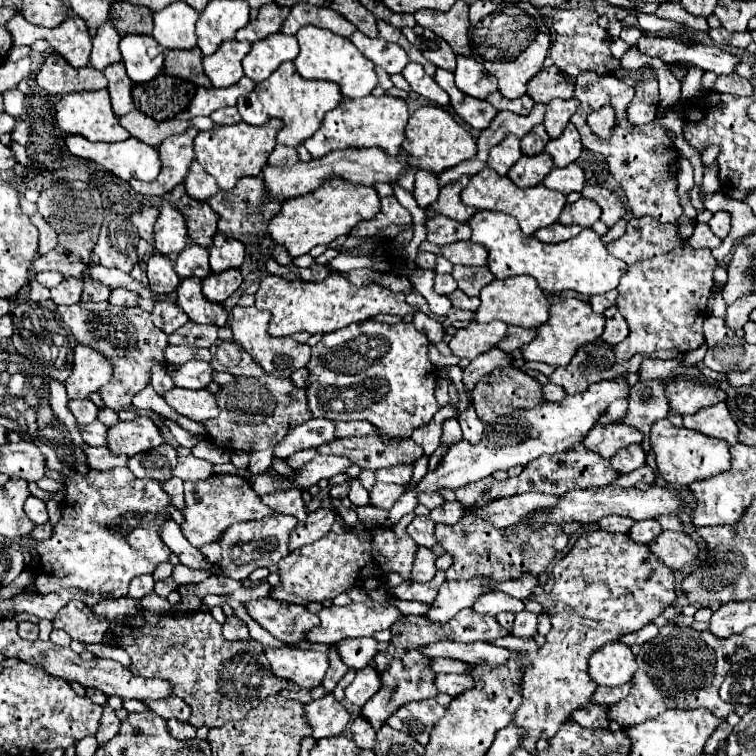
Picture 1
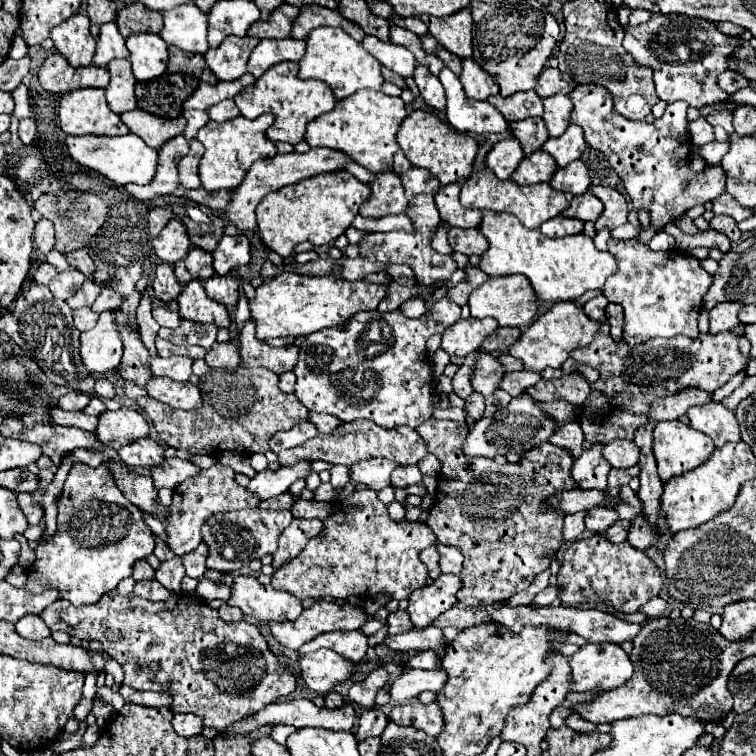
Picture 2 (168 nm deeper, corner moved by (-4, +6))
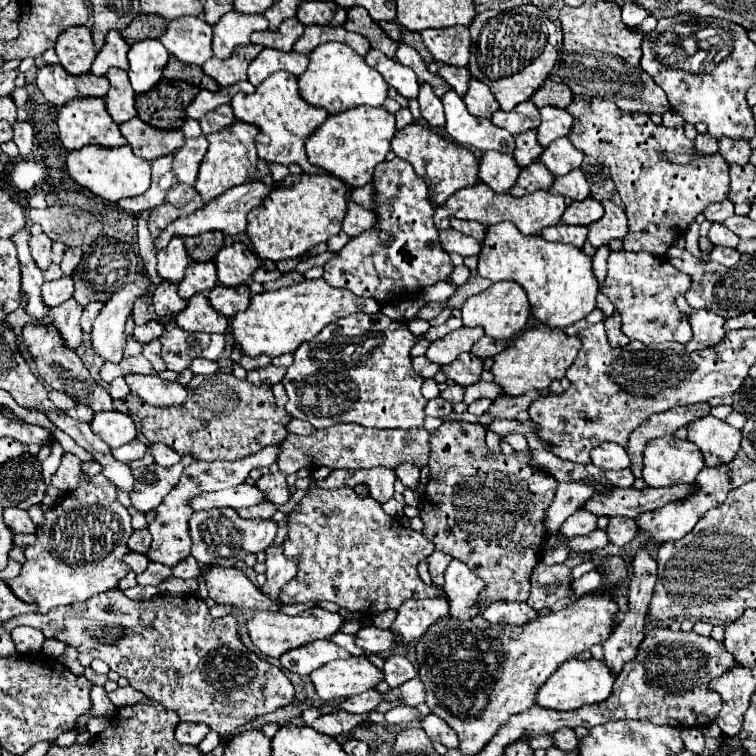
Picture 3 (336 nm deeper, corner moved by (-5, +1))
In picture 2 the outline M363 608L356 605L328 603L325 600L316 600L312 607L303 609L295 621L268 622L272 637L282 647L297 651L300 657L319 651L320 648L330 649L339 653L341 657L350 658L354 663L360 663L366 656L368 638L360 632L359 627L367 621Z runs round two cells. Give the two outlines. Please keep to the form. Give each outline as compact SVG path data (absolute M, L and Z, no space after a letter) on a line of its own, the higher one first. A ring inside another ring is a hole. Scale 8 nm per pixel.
M321 599L316 600L312 607L303 609L295 621L270 621L268 625L272 637L274 637L282 647L297 651L300 646L305 645L306 642L310 640L314 640L314 637L317 637L321 633L359 630L359 627L362 627L364 622L367 621L364 612L363 608L359 608L354 604L349 605L349 603L346 602L344 602L344 604L337 604L336 602L328 603Z
M360 630L349 632L321 633L314 640L306 642L297 649L300 657L319 651L320 648L330 649L339 653L341 657L350 658L354 663L360 663L366 656L368 638Z

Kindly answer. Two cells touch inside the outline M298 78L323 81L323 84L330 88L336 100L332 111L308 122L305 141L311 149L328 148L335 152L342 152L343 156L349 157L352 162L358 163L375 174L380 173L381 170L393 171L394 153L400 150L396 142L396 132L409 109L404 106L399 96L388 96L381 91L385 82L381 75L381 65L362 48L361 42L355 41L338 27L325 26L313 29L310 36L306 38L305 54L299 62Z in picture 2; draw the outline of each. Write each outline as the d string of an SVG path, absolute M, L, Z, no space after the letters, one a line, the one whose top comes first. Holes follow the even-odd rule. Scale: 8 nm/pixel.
M317 27L306 38L305 54L299 62L298 78L323 81L330 88L335 100L346 99L359 89L381 90L384 78L378 60L362 48L361 42L352 39L338 27Z
M359 89L346 99L336 100L332 111L308 122L305 141L311 149L328 148L342 152L343 156L372 173L392 172L394 153L400 150L396 132L408 111L399 96L388 96L381 90Z

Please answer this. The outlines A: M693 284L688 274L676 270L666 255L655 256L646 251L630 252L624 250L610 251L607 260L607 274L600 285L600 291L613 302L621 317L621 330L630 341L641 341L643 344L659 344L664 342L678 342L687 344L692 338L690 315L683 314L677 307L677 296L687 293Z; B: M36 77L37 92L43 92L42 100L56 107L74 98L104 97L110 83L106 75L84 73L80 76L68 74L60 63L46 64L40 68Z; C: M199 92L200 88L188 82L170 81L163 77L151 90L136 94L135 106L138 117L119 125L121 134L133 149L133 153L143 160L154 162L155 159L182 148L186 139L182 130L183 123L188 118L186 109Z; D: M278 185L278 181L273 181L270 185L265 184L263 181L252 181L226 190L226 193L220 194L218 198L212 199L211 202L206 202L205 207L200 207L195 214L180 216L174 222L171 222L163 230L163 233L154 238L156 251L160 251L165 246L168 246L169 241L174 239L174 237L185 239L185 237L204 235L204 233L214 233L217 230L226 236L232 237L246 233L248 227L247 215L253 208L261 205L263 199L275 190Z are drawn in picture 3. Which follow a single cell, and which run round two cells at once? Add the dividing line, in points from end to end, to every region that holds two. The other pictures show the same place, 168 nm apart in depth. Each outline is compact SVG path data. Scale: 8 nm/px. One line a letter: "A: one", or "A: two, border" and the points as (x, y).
A: one
B: one
C: two, border (137, 117), (161, 129), (181, 129)
D: one

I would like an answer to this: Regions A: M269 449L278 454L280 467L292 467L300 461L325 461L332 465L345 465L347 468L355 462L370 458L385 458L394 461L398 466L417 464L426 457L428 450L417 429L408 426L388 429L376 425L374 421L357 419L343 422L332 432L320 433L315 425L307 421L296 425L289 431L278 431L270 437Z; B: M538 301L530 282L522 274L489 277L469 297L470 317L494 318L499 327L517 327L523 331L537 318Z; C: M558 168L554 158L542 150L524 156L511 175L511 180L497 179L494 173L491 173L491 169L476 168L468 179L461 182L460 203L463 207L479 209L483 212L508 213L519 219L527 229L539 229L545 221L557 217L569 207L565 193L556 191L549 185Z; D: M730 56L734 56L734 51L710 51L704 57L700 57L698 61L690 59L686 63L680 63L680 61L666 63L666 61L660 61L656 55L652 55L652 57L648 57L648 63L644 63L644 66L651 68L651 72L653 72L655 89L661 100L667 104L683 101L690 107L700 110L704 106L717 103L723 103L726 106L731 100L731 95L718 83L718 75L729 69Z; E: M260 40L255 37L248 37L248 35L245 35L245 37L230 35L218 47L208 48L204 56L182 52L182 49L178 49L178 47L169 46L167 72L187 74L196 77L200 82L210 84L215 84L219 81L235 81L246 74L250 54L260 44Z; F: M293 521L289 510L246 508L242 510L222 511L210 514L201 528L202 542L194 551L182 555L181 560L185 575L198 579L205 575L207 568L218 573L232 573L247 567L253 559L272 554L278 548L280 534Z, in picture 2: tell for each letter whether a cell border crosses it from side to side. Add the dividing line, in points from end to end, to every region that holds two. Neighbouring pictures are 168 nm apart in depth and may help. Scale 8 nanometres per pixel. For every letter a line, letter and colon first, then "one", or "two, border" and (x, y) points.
A: two, border (318, 432), (304, 442), (291, 448), (282, 449), (277, 453)
B: one
C: two, border (510, 180), (520, 185), (543, 181), (548, 182)
D: one
E: two, border (203, 56), (205, 64), (219, 80)
F: two, border (202, 541), (206, 546), (204, 562), (206, 568)

